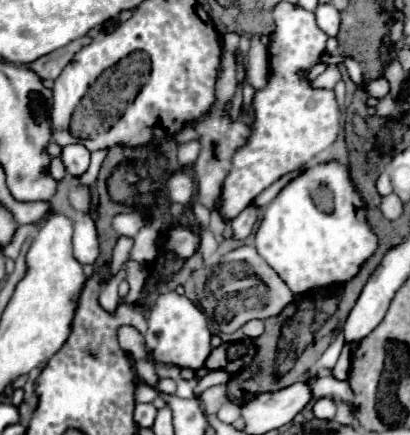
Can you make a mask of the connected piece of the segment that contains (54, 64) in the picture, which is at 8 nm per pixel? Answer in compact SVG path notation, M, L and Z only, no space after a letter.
M82 36L74 42L70 42L68 46L60 48L60 50L54 50L52 54L46 54L42 58L38 58L36 62L32 64L26 64L28 70L34 70L40 78L48 78L48 80L56 80L60 76L60 72L64 70L64 66L72 60L72 56L86 44L90 44L92 38L90 36Z

